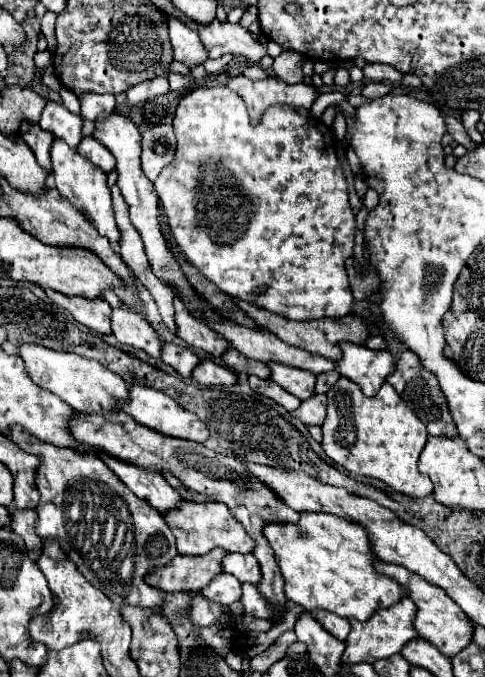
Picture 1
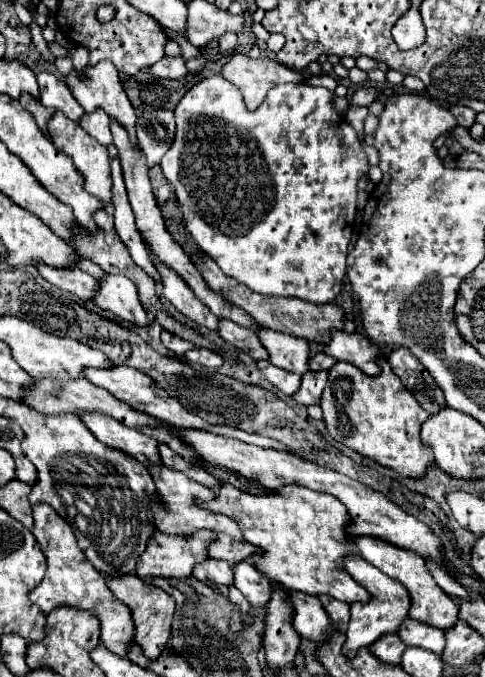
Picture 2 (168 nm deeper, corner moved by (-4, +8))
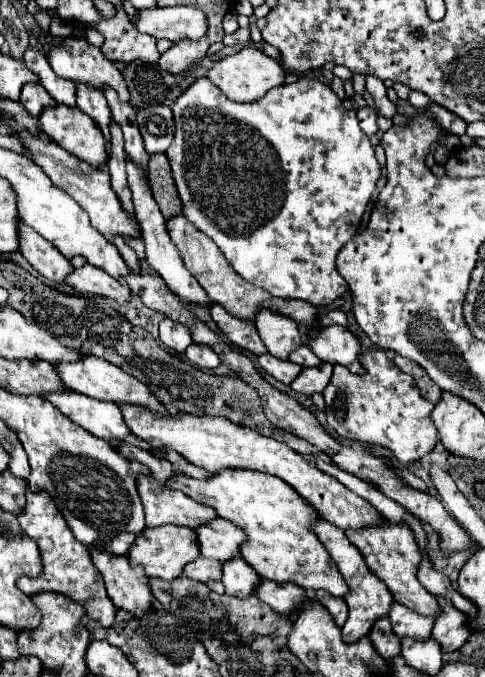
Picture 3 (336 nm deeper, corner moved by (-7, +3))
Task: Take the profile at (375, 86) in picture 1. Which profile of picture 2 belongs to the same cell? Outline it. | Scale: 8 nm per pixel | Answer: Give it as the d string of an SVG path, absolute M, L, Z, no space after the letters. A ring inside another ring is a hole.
M358 88L352 96L352 104L354 106L370 106L376 98L378 98L376 88Z

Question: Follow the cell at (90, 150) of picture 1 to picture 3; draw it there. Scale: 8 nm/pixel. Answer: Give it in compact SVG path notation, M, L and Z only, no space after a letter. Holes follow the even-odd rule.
M77 85L77 107L99 125L105 141L109 141L111 139L109 135L111 113L107 109L107 99L103 97L103 93L87 85Z

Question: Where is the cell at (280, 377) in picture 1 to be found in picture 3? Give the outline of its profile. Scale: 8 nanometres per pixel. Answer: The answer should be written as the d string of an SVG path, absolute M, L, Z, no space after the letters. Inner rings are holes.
M261 311L259 317L255 317L255 325L267 351L281 361L289 361L289 353L303 345L299 327L295 325L295 321L287 321L287 317L283 315Z

